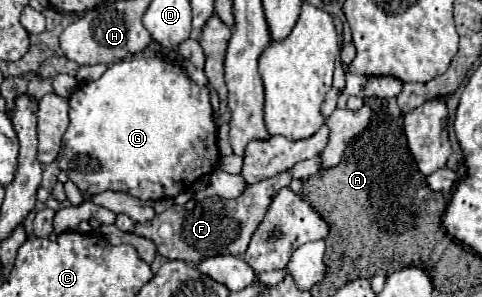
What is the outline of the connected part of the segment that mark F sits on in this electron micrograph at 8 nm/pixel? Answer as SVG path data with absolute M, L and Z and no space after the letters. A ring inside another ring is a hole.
M283 171L267 181L259 181L255 185L249 185L239 197L235 199L221 199L221 197L207 197L201 201L191 199L185 205L173 205L161 215L155 215L151 221L135 223L127 215L117 215L115 225L123 231L133 231L137 235L143 235L151 239L157 247L157 251L165 259L183 259L187 263L199 265L207 257L215 255L235 255L243 257L253 231L257 229L259 221L263 219L263 213L267 211L267 205L271 203L271 197L277 189L291 183L291 171ZM165 225L165 235L161 233L161 227Z

